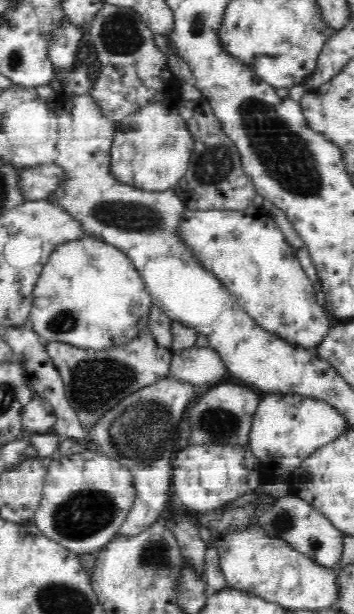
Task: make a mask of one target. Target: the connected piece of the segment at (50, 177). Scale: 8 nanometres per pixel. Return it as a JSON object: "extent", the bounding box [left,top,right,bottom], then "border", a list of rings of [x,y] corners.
{"extent":[20,164,68,201],"border":[[[56,164],[51,167],[25,169],[23,178],[20,179],[27,201],[46,199],[60,190],[65,182],[68,182],[68,172]]]}

